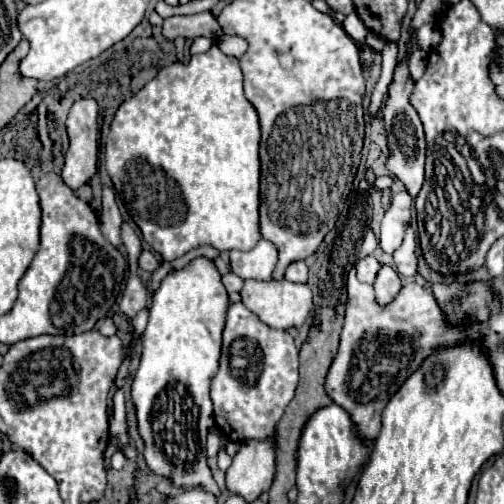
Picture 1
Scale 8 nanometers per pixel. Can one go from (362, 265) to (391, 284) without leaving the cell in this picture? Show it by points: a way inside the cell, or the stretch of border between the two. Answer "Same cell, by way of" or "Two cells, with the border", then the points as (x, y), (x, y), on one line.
Two cells, with the border (374, 285), (375, 278), (377, 277), (377, 274), (379, 273), (379, 270), (381, 269), (382, 265)

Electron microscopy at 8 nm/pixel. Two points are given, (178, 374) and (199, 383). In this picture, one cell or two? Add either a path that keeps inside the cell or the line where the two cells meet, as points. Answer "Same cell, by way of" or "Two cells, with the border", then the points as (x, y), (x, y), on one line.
Same cell, by way of (194, 364)

